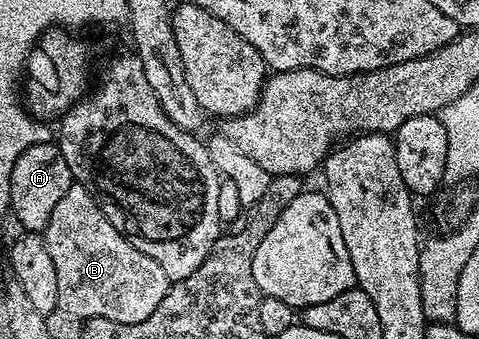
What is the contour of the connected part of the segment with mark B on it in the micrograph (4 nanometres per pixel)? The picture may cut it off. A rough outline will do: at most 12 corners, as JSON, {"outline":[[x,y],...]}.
{"outline":[[71,182],[44,238],[58,305],[142,322],[170,290]]}

